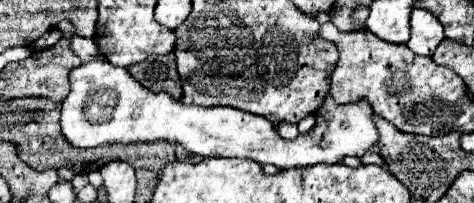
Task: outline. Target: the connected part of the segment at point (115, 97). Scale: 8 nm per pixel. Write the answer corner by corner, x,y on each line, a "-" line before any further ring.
72,36
72,50
80,56
82,66
74,68
70,72
70,94
62,102
62,118
60,128
62,136
76,148
96,148
102,144
112,142
154,142
154,140
168,140
182,144
188,152
204,156
204,158
252,158
260,164
274,164
276,168
302,168
302,166
314,166
318,162
342,162
344,156
362,156
366,150
376,148
378,144
378,130
372,120
372,108
368,104
344,104
338,106
330,96
324,100
324,104
318,108
316,126
310,134
298,136
296,140
284,140
278,136
276,128
270,120
264,120
256,114
248,114
236,108
218,106
218,108
200,108
200,106
186,106
180,100
174,100
166,92
150,92
142,84
138,84
126,68
118,68
108,64
104,56
100,56
100,50
96,48
92,38
80,38

